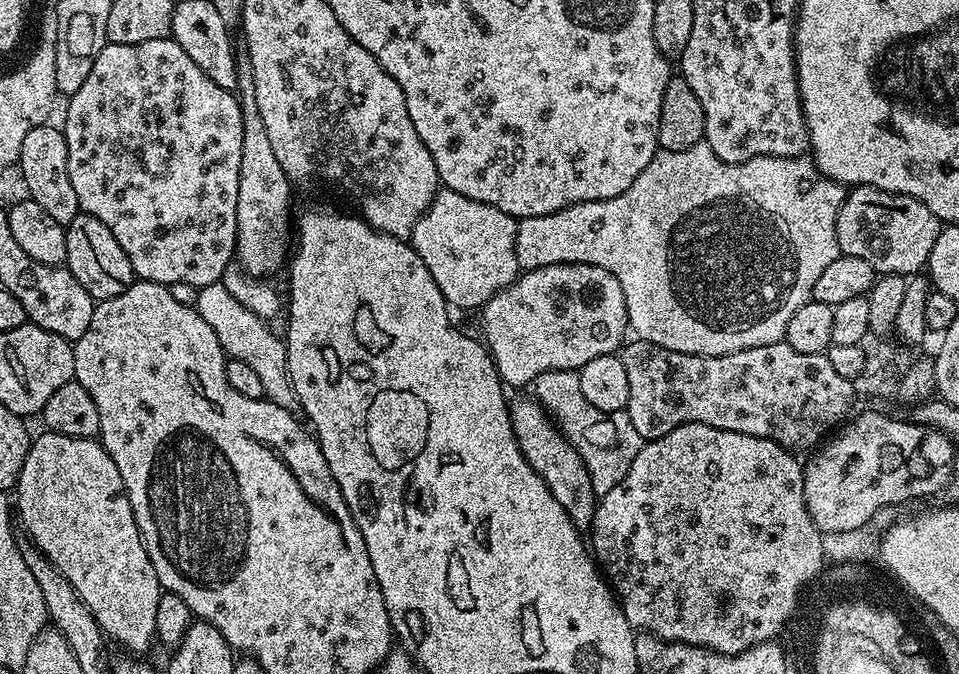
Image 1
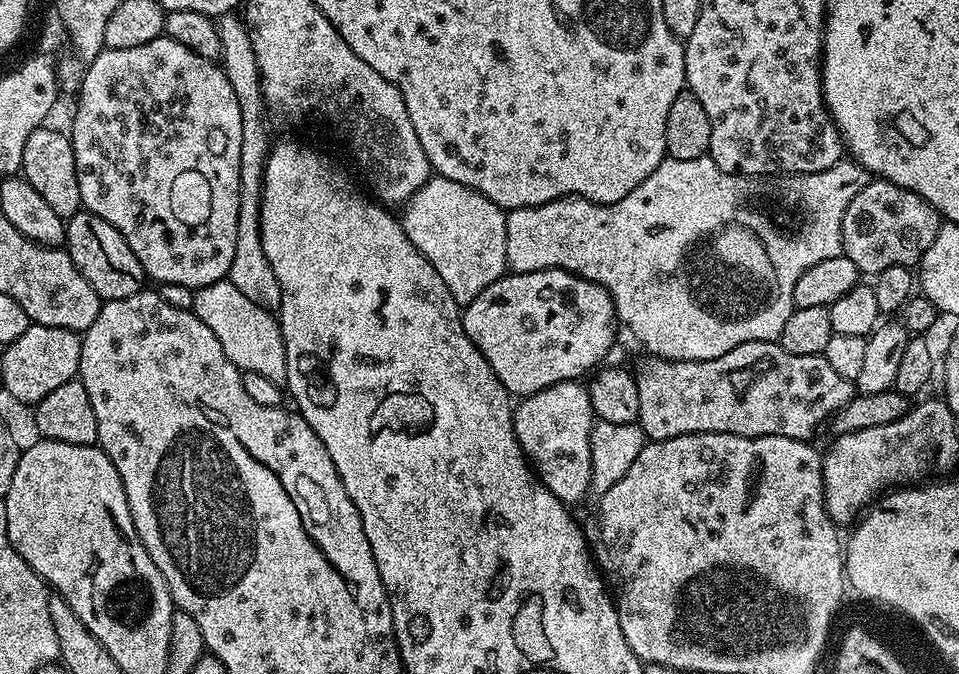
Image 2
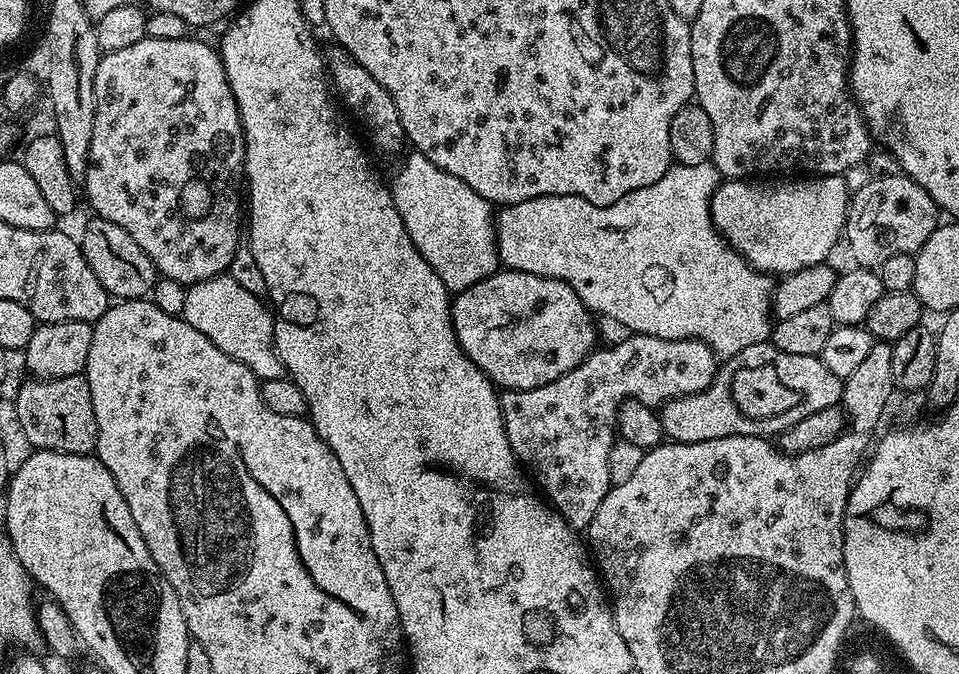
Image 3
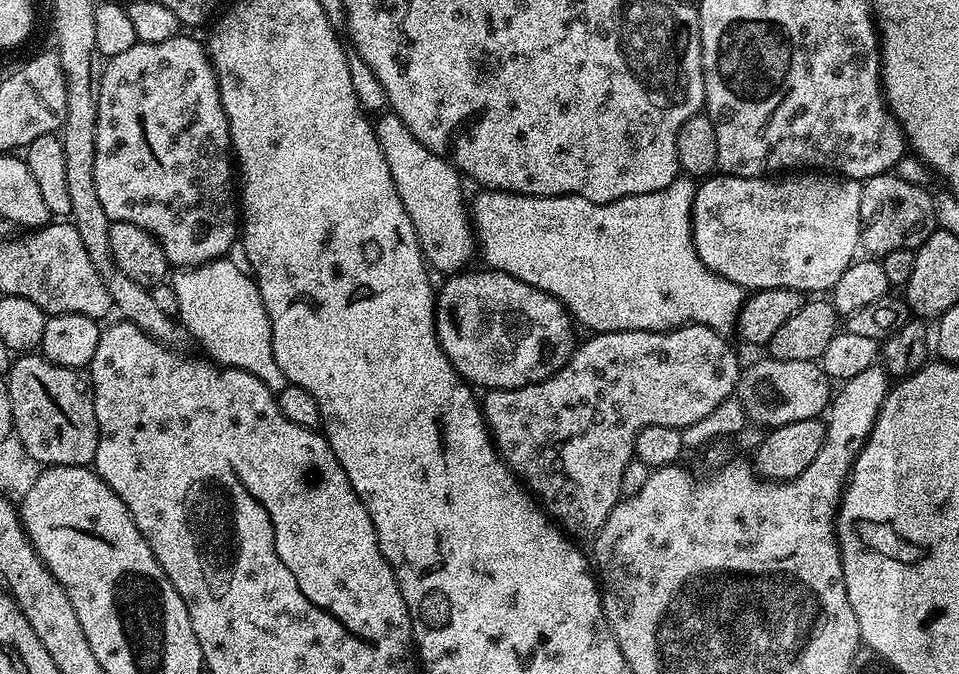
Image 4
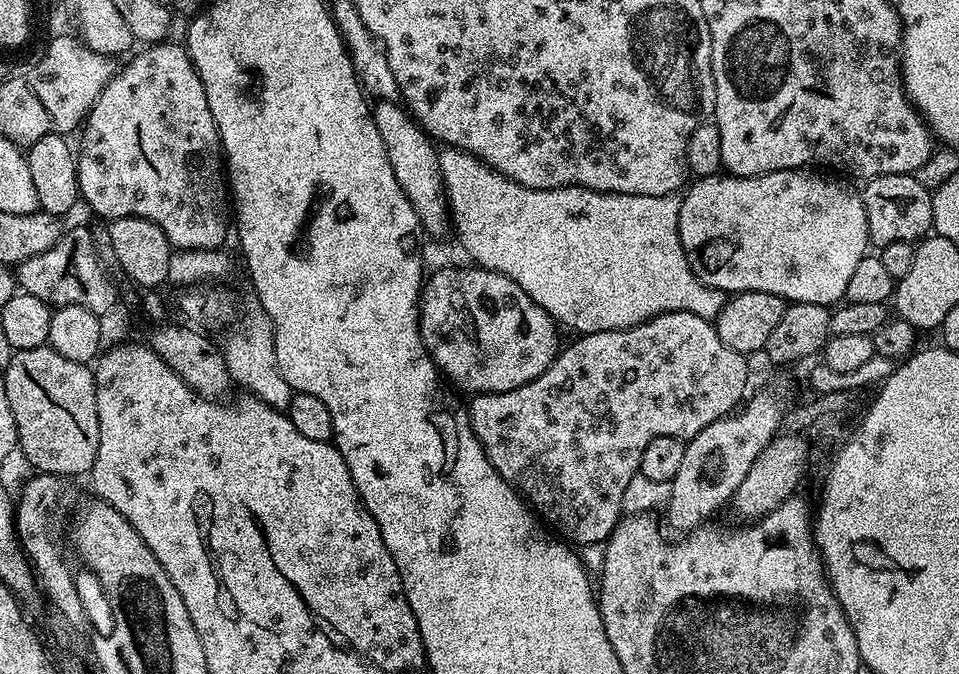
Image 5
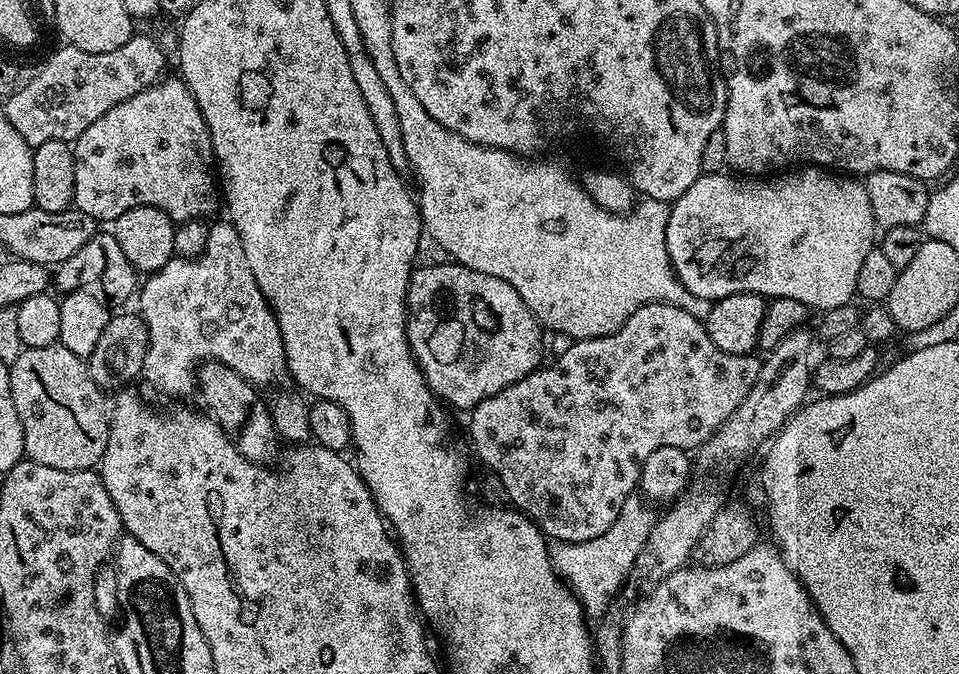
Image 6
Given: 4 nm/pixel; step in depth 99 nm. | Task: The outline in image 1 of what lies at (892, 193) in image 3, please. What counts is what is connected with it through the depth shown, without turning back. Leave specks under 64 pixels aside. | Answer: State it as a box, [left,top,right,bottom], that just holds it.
[836,186,942,278]

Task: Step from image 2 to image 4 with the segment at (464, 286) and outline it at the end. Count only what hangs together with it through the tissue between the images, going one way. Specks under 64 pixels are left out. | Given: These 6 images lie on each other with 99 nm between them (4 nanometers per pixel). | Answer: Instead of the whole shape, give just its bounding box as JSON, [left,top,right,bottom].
[374,114,478,274]

